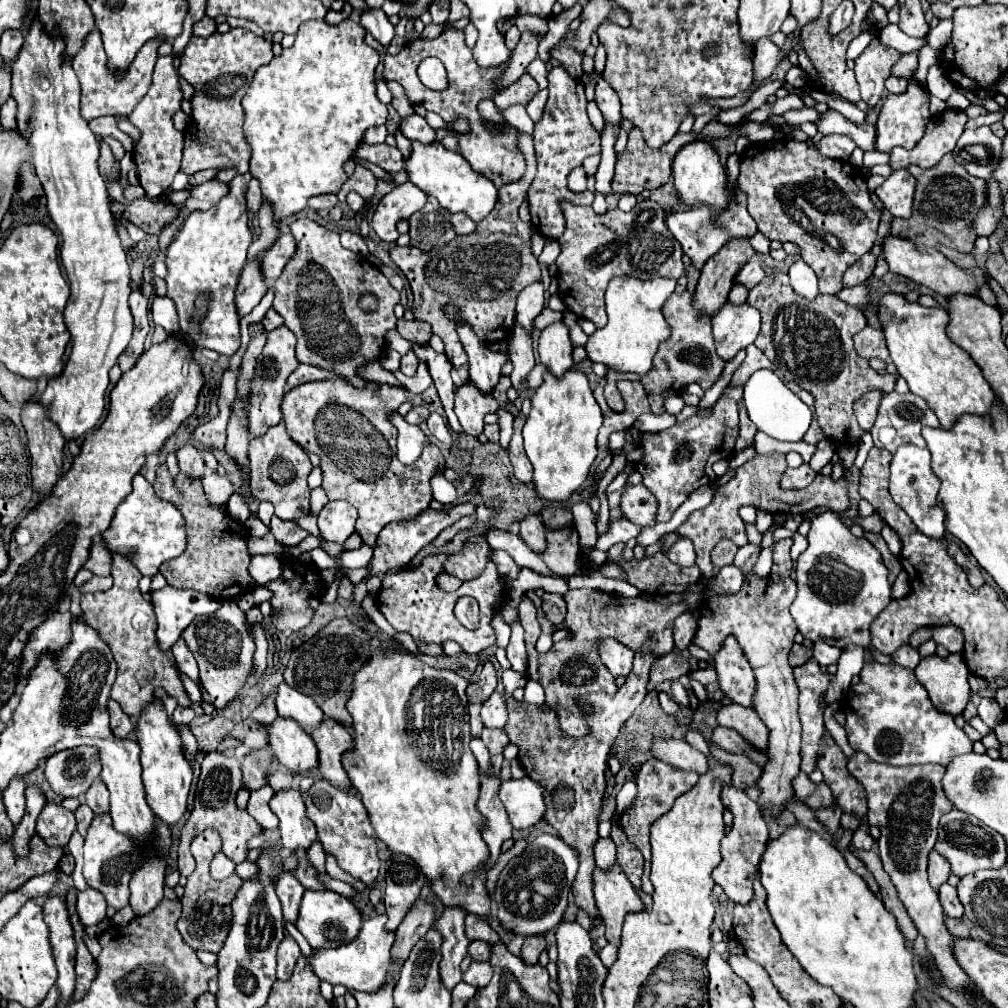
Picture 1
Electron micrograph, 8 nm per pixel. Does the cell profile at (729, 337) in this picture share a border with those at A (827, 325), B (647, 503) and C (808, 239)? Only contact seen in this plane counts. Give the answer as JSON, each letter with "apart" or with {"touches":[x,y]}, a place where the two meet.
{"A":{"touches":[760,318]},"B":"apart","C":"apart"}

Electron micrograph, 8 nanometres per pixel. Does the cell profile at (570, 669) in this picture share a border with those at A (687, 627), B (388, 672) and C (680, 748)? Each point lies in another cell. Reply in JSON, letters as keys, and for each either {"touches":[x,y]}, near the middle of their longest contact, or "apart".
{"A":{"touches":[673,627]},"B":"apart","C":"apart"}

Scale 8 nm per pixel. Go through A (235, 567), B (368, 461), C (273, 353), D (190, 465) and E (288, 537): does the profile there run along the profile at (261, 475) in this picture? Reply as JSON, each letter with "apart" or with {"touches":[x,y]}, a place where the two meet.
{"A":"apart","B":{"touches":[292,438]},"C":{"touches":[266,430]},"D":"apart","E":{"touches":[282,518]}}

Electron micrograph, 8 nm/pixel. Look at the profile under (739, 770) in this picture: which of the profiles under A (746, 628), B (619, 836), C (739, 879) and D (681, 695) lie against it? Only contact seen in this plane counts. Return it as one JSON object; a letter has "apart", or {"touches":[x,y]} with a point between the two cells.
{"A":{"touches":[760,775]},"B":"apart","C":{"touches":[737,788]},"D":"apart"}

